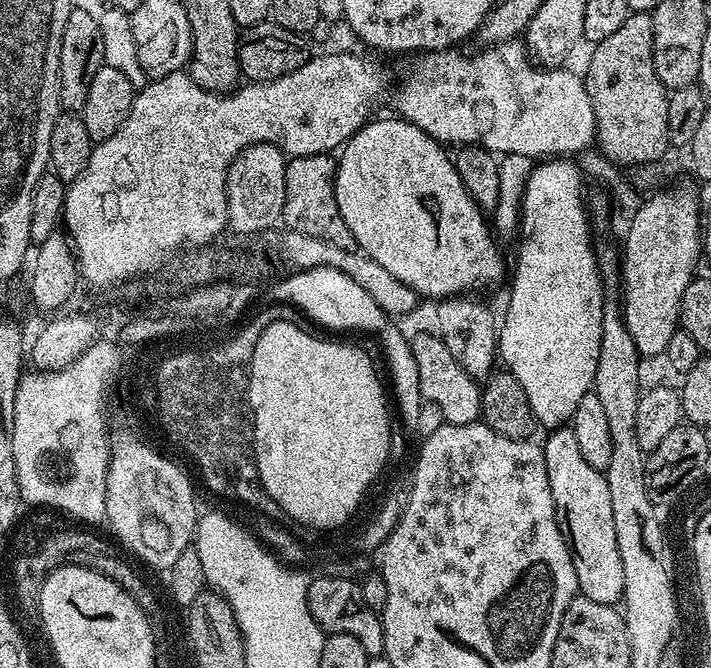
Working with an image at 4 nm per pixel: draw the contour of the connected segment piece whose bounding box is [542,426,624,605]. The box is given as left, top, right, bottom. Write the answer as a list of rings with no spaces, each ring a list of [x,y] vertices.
[[[567,427],[553,428],[545,436],[548,437],[542,440],[542,447],[546,462],[546,478],[550,478],[550,494],[554,498],[556,521],[574,562],[579,595],[590,598],[594,602],[615,605],[623,597],[624,579],[622,578],[622,554],[618,554],[618,534],[614,534],[610,486],[606,482],[604,472],[590,466],[590,462],[586,462],[586,458],[582,458],[582,454],[578,451],[578,442],[570,435]]]

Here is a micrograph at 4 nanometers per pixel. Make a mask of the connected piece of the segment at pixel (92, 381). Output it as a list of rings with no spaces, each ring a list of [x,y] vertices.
[[[97,339],[69,368],[58,372],[29,371],[21,375],[16,390],[14,406],[14,466],[18,486],[26,489],[26,495],[34,498],[41,509],[64,508],[68,516],[96,524],[105,519],[106,474],[108,473],[108,453],[110,451],[110,431],[106,423],[106,389],[110,370],[119,365],[122,352],[111,340]]]

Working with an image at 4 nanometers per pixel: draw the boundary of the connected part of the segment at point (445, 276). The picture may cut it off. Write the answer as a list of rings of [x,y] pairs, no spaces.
[[[373,119],[371,122],[365,124],[363,128],[357,130],[346,141],[338,156],[335,178],[336,205],[342,214],[344,225],[347,226],[350,234],[356,240],[357,249],[363,252],[365,256],[374,258],[374,262],[378,262],[378,266],[382,266],[382,270],[386,270],[389,274],[394,274],[394,278],[398,278],[398,282],[410,286],[410,290],[414,290],[417,297],[431,298],[436,302],[450,296],[468,294],[476,290],[472,288],[488,288],[491,284],[498,283],[503,276],[505,279],[506,268],[504,272],[504,256],[500,253],[502,251],[501,245],[498,243],[489,221],[486,219],[486,213],[476,205],[474,198],[470,198],[466,186],[462,186],[462,178],[458,178],[458,170],[456,169],[453,157],[449,153],[448,156],[444,153],[445,145],[433,138],[433,136],[427,136],[421,128],[414,126],[409,120],[391,119]]]

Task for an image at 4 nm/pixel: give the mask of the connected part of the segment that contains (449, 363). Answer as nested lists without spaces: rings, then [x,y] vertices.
[[[416,332],[411,337],[411,350],[414,362],[417,363],[418,380],[424,400],[442,410],[445,423],[454,425],[475,423],[481,417],[481,387],[475,377],[462,370],[439,335]]]

